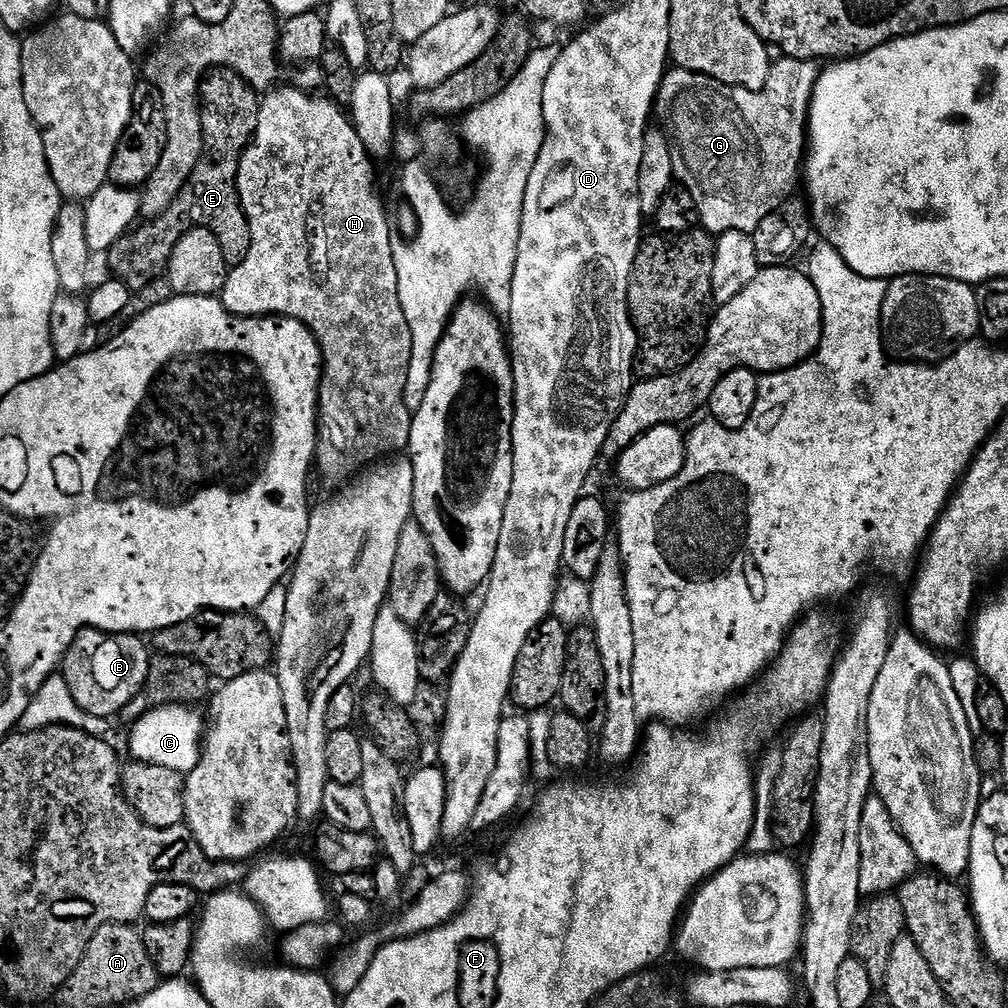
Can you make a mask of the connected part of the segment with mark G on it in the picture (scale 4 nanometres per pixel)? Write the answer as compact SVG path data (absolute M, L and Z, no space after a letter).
M784 56L773 63L764 91L751 92L685 68L672 66L665 71L664 81L656 92L654 116L665 124L663 127L674 141L679 156L674 176L682 187L690 190L698 206L703 231L750 234L766 214L778 210L778 206L795 193L792 191L801 183L806 159L808 106L812 102L812 87L820 73L817 61Z

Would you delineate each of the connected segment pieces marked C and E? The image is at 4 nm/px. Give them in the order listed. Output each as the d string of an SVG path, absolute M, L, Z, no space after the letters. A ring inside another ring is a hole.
M168 704L165 708L152 708L145 712L131 725L132 733L128 736L131 759L142 764L166 766L181 774L192 772L200 761L206 735L206 720L204 724L203 718L196 711L192 706Z
M209 68L200 81L199 101L200 125L204 131L204 152L200 155L198 166L194 166L186 186L161 216L133 227L122 238L118 238L118 242L114 242L114 246L106 253L108 268L112 271L109 273L130 289L139 290L150 286L154 280L161 279L168 271L170 254L174 246L178 246L178 238L182 238L182 234L186 234L191 229L209 229L215 233L230 268L241 265L246 254L250 254L250 226L241 205L236 179L240 169L241 153L252 143L252 138L256 134L261 97L234 70Z

